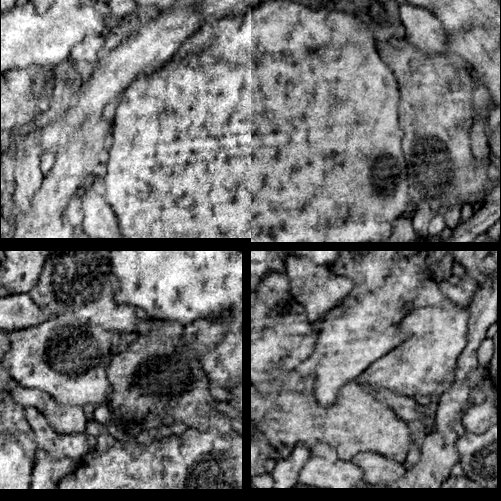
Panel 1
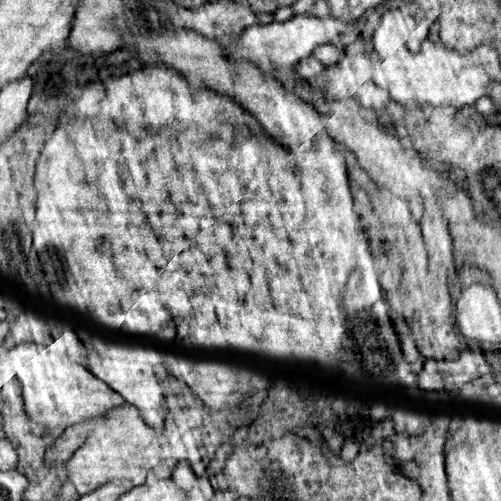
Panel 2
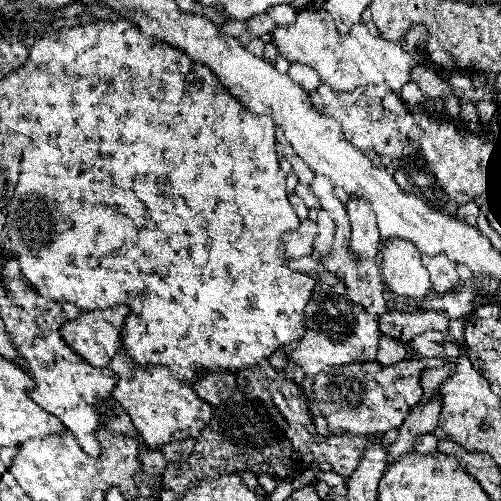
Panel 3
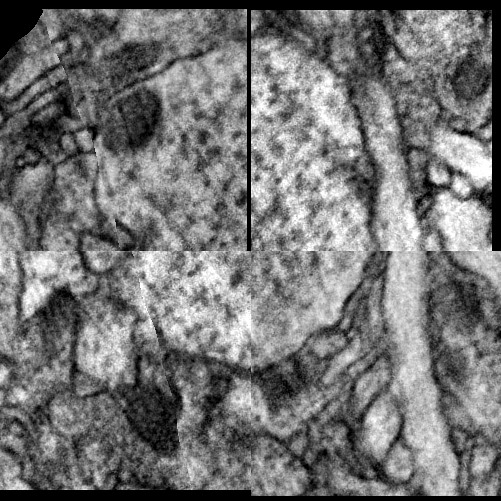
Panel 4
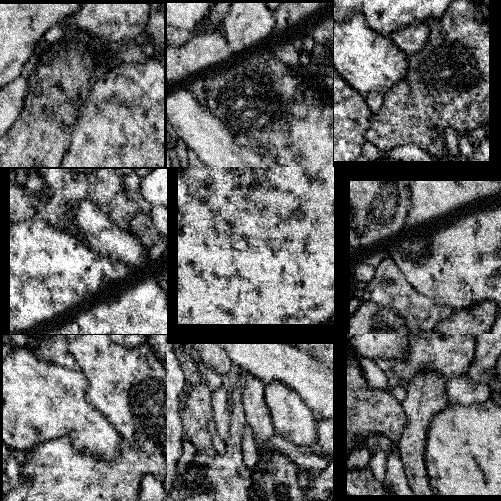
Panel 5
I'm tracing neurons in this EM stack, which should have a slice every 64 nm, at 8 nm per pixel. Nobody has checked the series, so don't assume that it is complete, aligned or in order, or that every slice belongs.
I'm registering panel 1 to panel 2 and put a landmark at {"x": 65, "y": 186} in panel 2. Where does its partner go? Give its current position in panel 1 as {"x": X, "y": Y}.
{"x": 368, "y": 103}

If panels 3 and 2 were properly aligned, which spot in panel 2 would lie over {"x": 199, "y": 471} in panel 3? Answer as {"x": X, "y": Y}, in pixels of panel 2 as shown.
{"x": 265, "y": 436}

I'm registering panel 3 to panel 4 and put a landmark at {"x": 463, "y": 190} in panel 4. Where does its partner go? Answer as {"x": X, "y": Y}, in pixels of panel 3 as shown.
{"x": 288, "y": 17}

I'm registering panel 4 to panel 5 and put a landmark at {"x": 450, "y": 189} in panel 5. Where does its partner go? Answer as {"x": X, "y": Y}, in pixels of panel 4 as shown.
{"x": 200, "y": 90}

